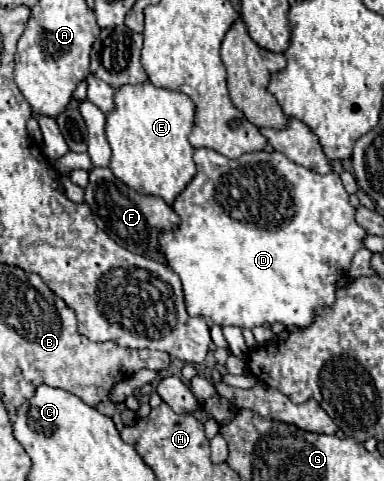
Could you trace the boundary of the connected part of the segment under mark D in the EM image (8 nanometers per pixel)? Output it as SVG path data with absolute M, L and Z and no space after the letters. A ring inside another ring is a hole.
M198 148L194 152L194 162L196 162L196 176L190 180L190 184L182 190L182 194L174 200L172 210L180 216L180 224L172 230L160 232L158 244L160 250L164 252L168 266L178 274L182 288L184 288L184 298L186 298L186 310L192 316L204 316L212 320L218 326L238 326L238 328L256 328L262 324L274 324L282 322L286 328L306 328L312 324L314 318L314 308L316 306L330 306L334 302L334 290L336 282L342 276L342 272L348 270L350 260L356 250L362 248L362 238L366 236L366 230L360 228L354 220L354 208L348 202L348 194L340 182L340 176L330 172L326 176L316 174L304 166L294 164L288 160L282 152L250 152L242 154L236 160L228 160L226 156L210 150L210 148Z

